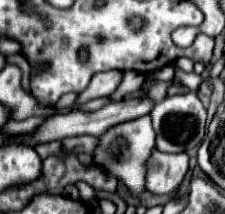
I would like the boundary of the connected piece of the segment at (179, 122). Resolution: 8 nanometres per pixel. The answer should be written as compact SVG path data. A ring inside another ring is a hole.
M172 64L175 75L174 78L182 82L189 88L187 95L173 95L165 97L161 103L157 103L151 111L153 119L153 129L157 133L157 149L165 153L191 153L199 147L199 143L205 137L205 121L207 121L207 111L203 103L197 97L197 90L202 79L194 72L185 73Z

